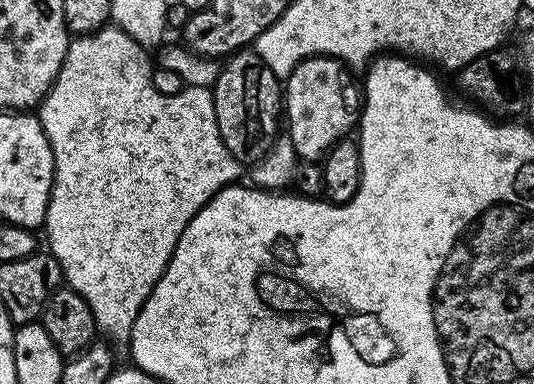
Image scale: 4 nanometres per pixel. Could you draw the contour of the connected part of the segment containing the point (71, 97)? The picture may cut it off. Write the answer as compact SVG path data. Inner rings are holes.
M105 27L93 33L77 36L68 46L68 54L58 71L52 90L44 96L44 100L38 106L38 116L46 139L52 148L56 172L52 180L52 194L46 211L46 219L42 226L43 232L48 232L47 252L51 253L52 258L60 264L63 284L67 288L78 291L78 295L82 295L82 299L90 303L90 311L94 315L97 330L115 348L117 345L118 348L124 350L129 348L134 319L138 319L138 311L146 303L150 291L154 291L158 279L162 279L174 255L174 247L178 239L182 239L182 231L186 231L190 219L194 219L194 215L198 215L198 211L202 211L202 207L210 203L215 193L222 192L228 185L237 184L242 177L242 162L230 152L226 143L222 143L211 88L185 85L178 95L162 95L152 82L154 61L153 58L151 61L148 55L150 53L147 48L139 45L126 31L117 27Z

